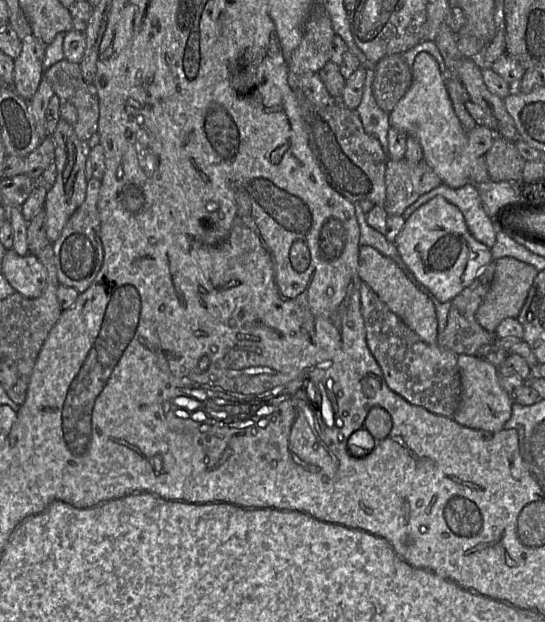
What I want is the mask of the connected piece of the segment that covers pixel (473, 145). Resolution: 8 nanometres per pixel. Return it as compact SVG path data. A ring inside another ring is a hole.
M421 52L413 63L412 83L390 114L390 124L412 136L420 143L424 161L441 178L443 184L460 188L470 182L472 161L484 157L495 139L495 133L486 126L477 125L466 131L456 115L446 79L437 61Z

